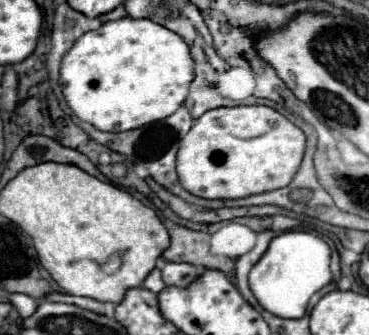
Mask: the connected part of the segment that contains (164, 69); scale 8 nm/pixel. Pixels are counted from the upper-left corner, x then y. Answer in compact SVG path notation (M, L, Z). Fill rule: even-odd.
M123 17L103 23L97 31L87 31L65 53L61 61L61 87L71 111L85 123L91 123L99 131L129 131L169 117L185 101L189 85L195 77L193 59L187 43L163 25L149 19Z

